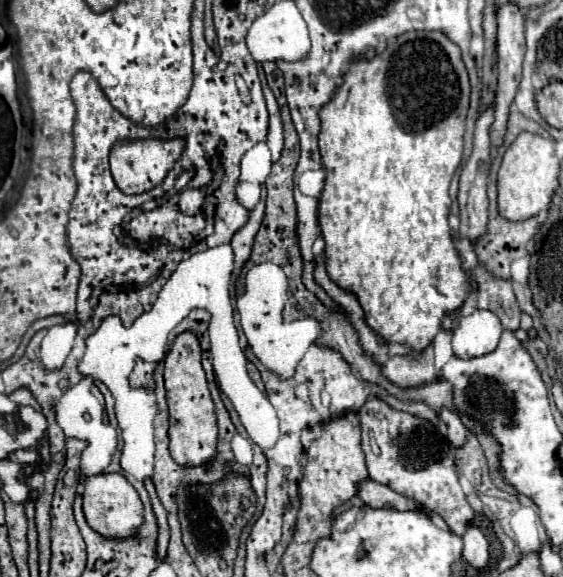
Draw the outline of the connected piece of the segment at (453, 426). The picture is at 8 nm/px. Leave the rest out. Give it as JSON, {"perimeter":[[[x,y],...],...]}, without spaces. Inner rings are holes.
{"perimeter":[[[442,408],[440,418],[442,418],[442,422],[446,424],[448,442],[450,442],[454,448],[462,448],[462,446],[466,444],[466,434],[468,434],[468,430],[466,430],[464,424],[460,422],[458,414],[454,414],[454,412],[448,410],[448,408]]]}

